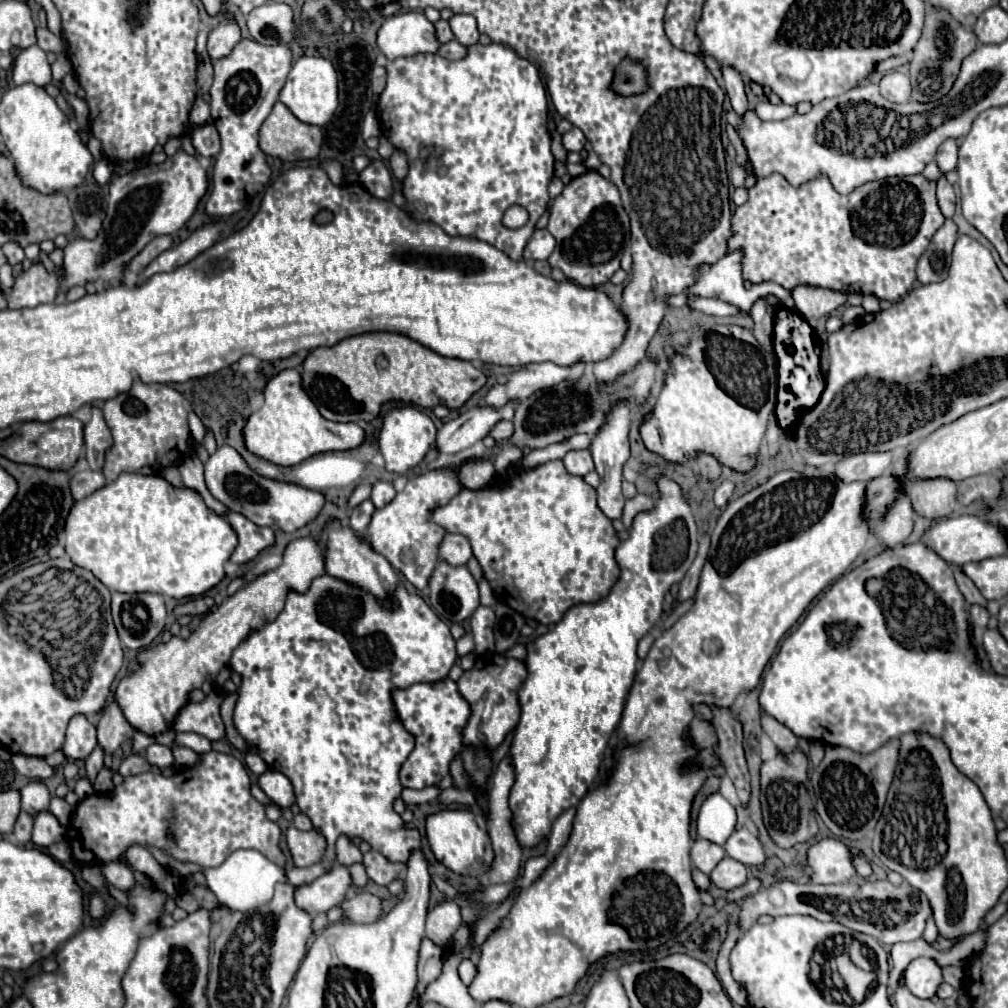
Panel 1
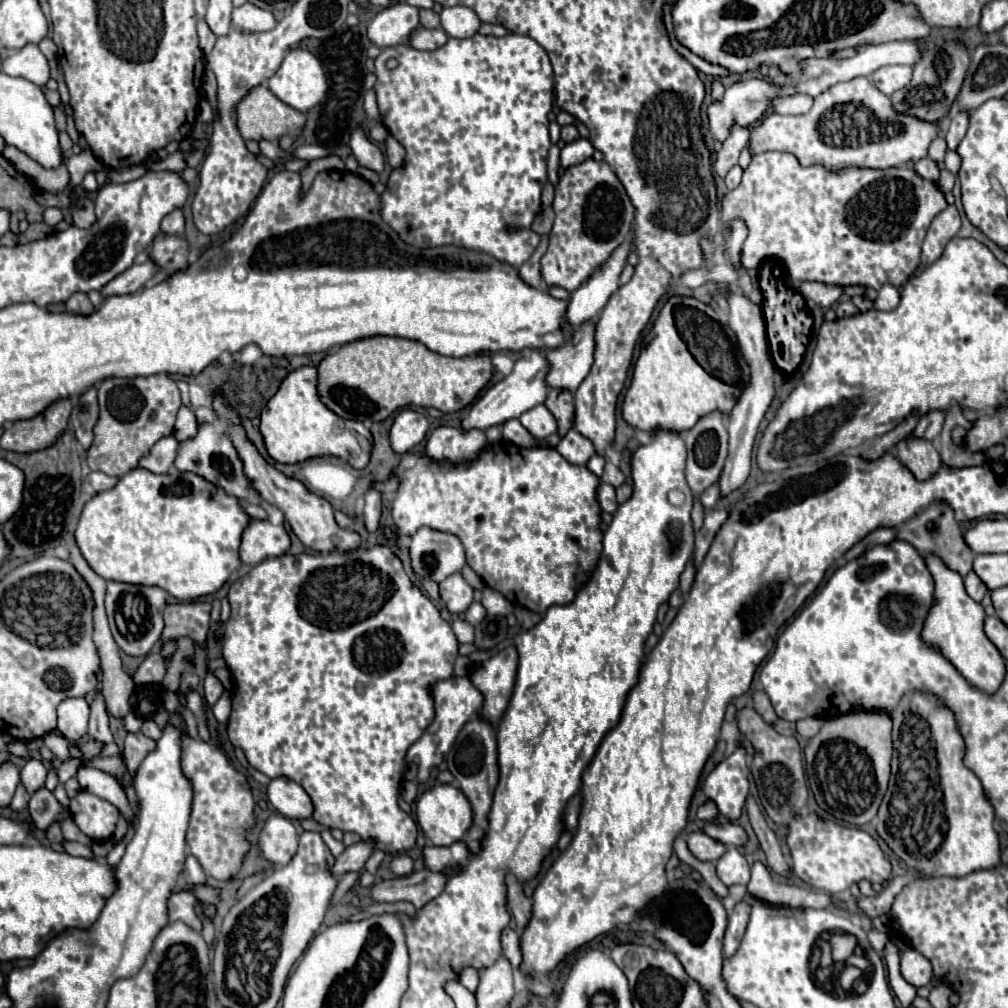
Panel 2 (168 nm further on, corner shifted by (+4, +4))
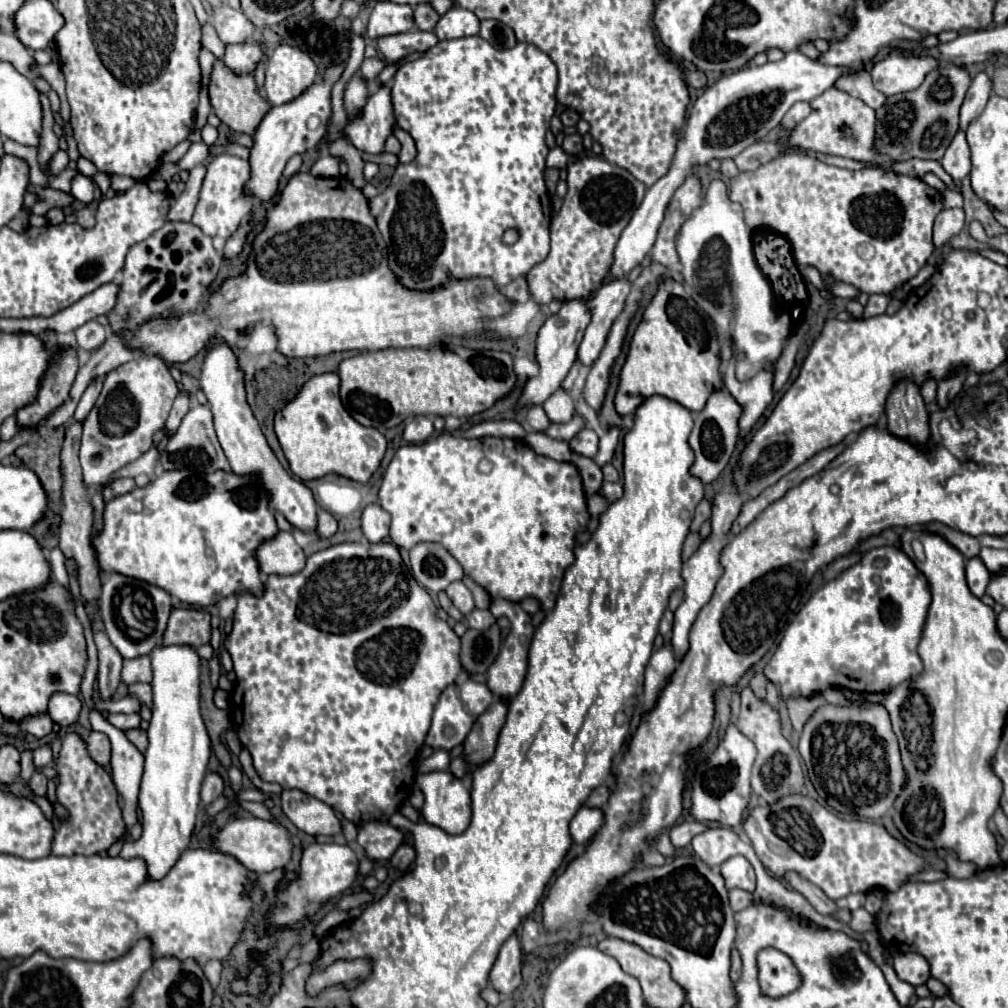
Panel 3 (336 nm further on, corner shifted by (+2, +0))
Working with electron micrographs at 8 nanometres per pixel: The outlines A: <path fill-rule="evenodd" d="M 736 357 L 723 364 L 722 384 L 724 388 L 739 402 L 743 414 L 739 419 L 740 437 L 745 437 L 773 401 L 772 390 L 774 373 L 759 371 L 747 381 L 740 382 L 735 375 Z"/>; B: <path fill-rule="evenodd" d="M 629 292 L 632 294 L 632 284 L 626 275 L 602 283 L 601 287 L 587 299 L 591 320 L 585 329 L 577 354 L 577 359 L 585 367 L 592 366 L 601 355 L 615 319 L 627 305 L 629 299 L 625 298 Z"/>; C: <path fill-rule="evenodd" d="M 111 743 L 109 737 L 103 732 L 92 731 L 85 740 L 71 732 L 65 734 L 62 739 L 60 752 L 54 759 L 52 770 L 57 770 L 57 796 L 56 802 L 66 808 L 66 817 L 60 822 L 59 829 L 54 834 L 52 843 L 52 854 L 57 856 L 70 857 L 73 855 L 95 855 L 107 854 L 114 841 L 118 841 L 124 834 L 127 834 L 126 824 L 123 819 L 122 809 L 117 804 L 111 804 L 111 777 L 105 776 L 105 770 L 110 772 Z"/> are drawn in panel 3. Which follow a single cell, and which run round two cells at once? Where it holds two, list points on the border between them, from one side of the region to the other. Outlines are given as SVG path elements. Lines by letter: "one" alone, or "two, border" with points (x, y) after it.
A: one
B: one
C: two, border (86, 740), (86, 748), (89, 754), (106, 769)

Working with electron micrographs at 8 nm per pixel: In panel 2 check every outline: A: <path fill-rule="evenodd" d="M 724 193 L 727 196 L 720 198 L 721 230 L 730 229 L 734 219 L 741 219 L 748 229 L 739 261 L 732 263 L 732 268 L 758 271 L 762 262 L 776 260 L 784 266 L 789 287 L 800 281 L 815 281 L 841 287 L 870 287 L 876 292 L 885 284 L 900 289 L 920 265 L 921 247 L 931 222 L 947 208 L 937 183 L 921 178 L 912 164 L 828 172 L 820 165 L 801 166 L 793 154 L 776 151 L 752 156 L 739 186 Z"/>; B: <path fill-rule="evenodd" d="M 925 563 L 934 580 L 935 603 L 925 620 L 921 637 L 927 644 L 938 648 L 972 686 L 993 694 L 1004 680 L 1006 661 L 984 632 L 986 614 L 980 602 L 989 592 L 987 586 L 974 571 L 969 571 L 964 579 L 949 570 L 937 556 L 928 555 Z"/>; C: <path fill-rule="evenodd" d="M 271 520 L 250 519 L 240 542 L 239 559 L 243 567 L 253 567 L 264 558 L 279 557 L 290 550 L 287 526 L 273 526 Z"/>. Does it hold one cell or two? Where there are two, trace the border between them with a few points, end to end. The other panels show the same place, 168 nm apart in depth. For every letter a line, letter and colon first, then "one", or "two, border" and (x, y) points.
A: one
B: two, border (964, 579), (964, 590), (974, 601), (979, 603)
C: one

